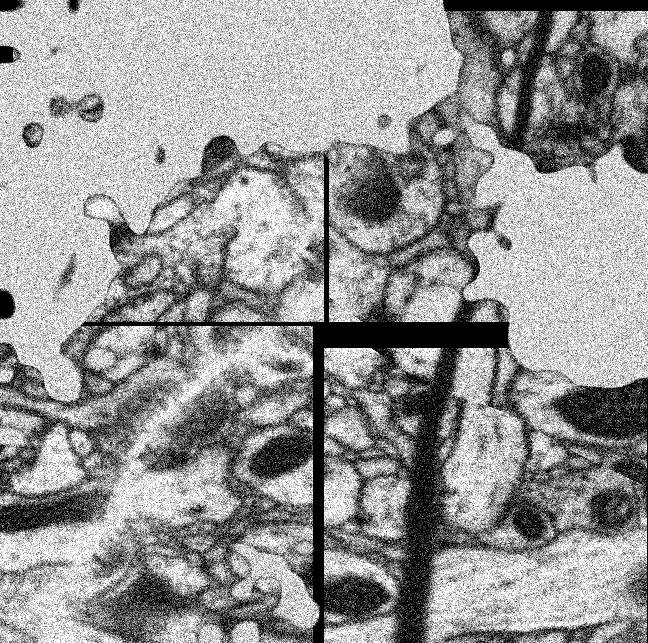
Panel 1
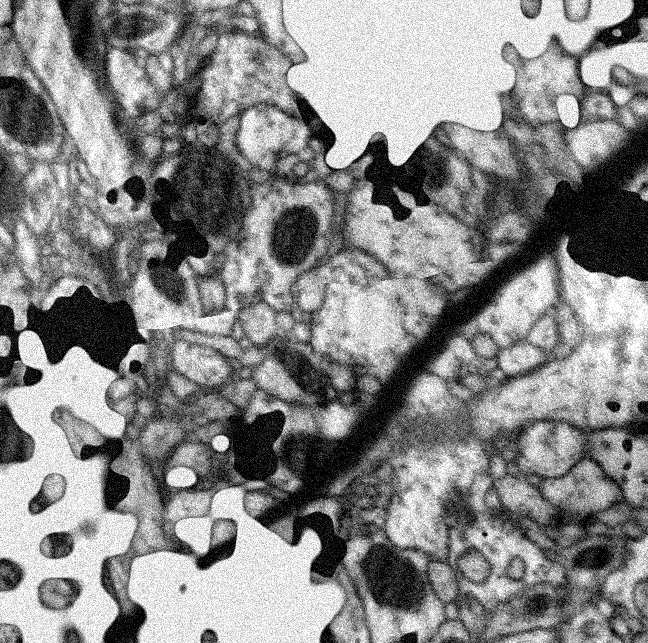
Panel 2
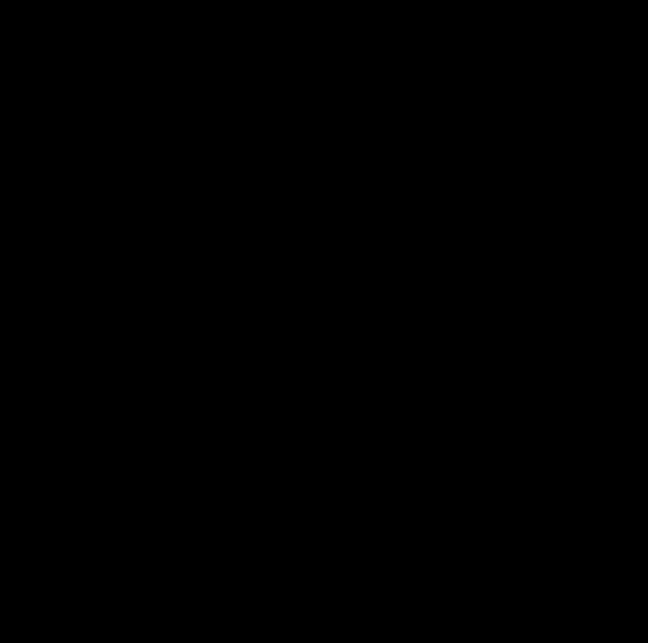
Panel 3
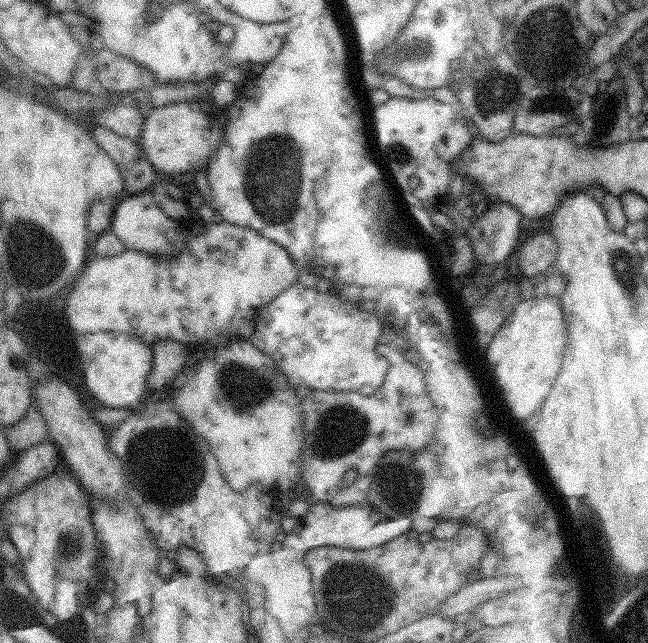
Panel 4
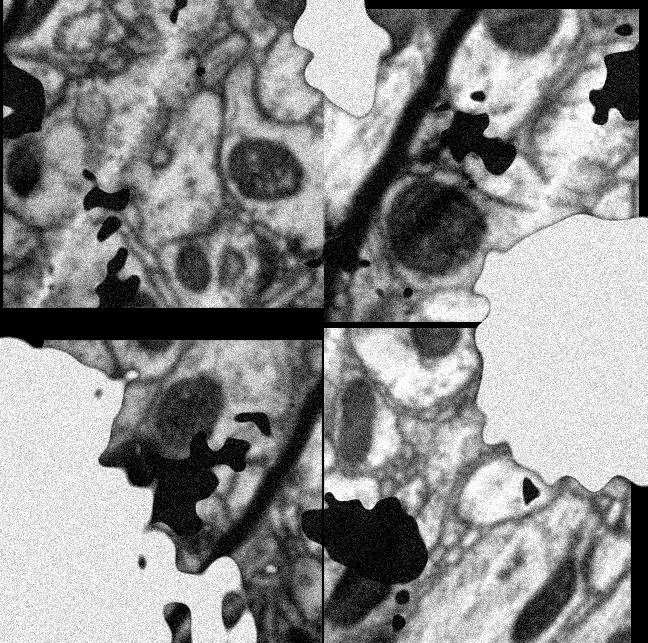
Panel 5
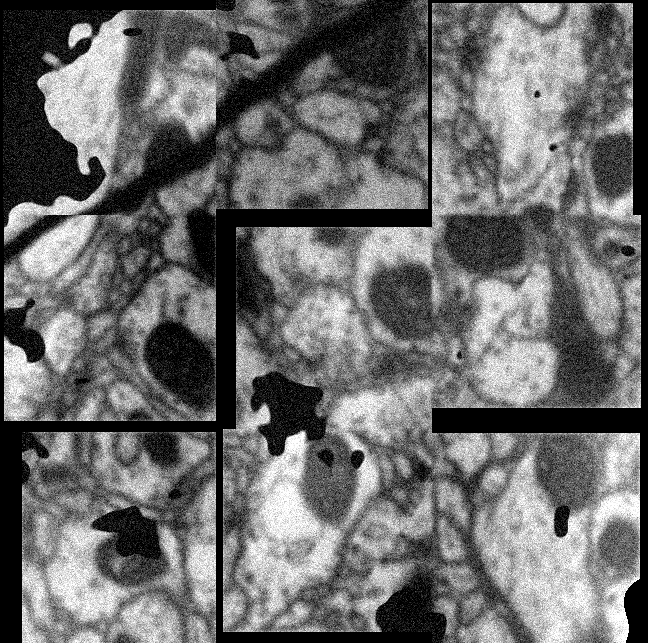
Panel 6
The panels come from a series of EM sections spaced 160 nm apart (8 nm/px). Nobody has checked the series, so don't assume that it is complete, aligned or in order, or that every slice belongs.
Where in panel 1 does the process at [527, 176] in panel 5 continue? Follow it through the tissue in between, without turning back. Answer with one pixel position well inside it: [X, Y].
[123, 348]

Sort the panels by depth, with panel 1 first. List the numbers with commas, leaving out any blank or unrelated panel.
1, 2, 4, 6, 5

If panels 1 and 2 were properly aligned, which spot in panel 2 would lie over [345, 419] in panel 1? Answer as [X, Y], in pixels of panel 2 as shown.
[284, 326]

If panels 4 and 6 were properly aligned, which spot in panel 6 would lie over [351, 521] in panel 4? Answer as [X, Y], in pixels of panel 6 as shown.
[323, 118]

